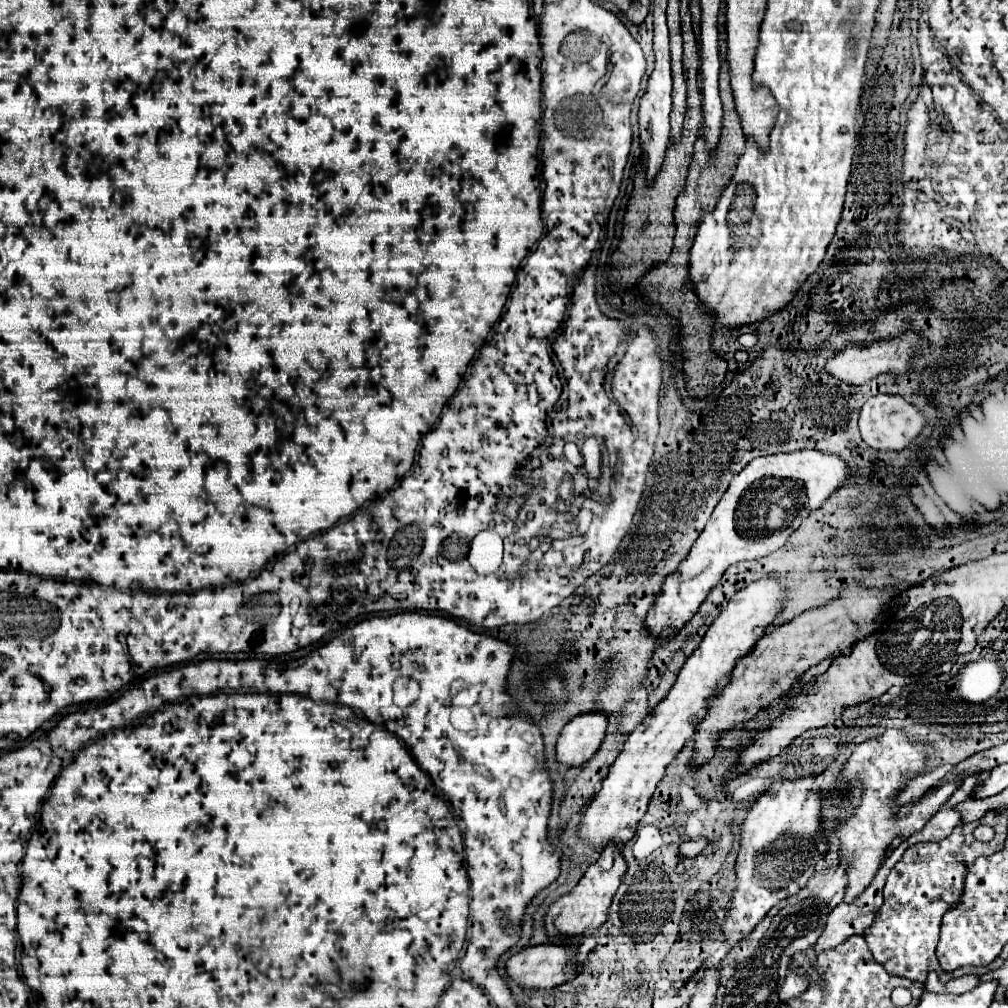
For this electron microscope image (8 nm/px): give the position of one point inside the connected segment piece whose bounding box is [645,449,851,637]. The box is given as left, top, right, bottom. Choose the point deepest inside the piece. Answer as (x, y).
(764, 504)

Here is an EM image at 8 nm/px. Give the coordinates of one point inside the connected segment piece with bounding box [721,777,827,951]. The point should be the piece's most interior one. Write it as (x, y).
(781, 837)

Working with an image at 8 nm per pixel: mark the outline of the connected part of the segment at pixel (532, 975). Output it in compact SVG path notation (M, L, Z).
M535 945L535 947L525 947L523 951L509 957L505 969L519 987L551 989L573 977L573 971L563 973L563 965L571 957L573 953L569 947Z

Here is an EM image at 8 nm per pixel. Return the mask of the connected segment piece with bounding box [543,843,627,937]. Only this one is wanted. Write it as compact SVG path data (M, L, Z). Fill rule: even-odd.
M609 843L601 853L599 859L589 865L585 875L579 879L579 883L573 887L571 893L559 897L555 903L549 905L543 921L545 921L545 931L549 937L555 935L565 935L565 937L575 937L575 935L591 935L597 927L605 923L607 909L611 905L611 899L621 883L621 877L625 873L627 865L621 857L621 851L615 843Z

